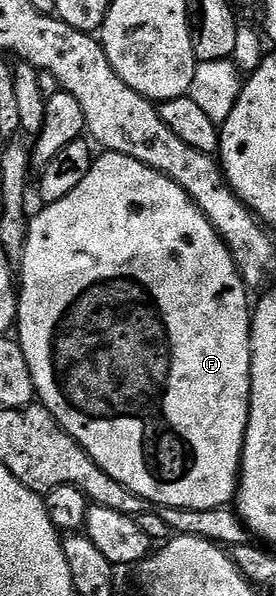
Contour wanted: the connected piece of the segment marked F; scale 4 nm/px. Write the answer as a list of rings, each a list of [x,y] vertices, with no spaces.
[[[104,152],[97,155],[92,161],[92,169],[58,202],[49,204],[39,209],[41,212],[34,215],[28,222],[28,237],[25,239],[23,256],[18,263],[18,307],[16,318],[18,321],[18,339],[22,350],[28,357],[26,366],[30,366],[32,381],[36,387],[36,396],[39,403],[48,409],[50,415],[60,423],[76,439],[82,450],[114,481],[120,483],[126,490],[135,495],[148,499],[154,504],[160,504],[161,507],[184,508],[186,511],[208,511],[215,508],[223,508],[231,505],[236,499],[236,490],[240,479],[240,455],[244,452],[244,435],[248,425],[248,407],[250,406],[250,394],[252,393],[252,379],[250,378],[250,338],[252,337],[252,318],[250,315],[250,300],[248,304],[248,295],[250,289],[245,284],[244,279],[236,271],[236,263],[230,254],[230,250],[224,245],[224,240],[214,230],[214,226],[202,214],[200,207],[195,204],[170,178],[166,178],[158,170],[130,158],[126,154],[117,152]]]

